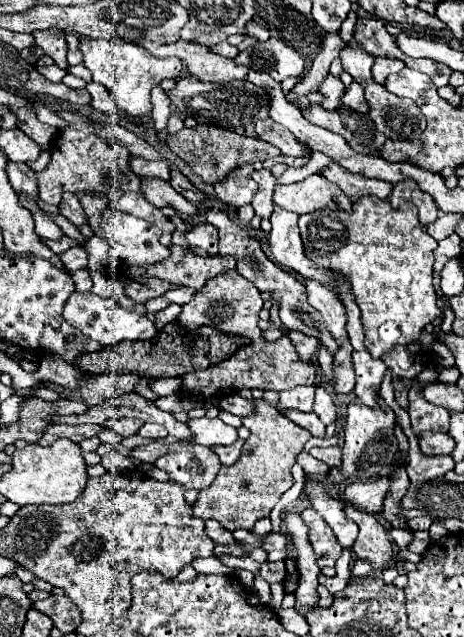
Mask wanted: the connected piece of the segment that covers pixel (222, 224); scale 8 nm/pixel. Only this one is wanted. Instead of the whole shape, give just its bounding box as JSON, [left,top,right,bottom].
[207,209,337,355]

